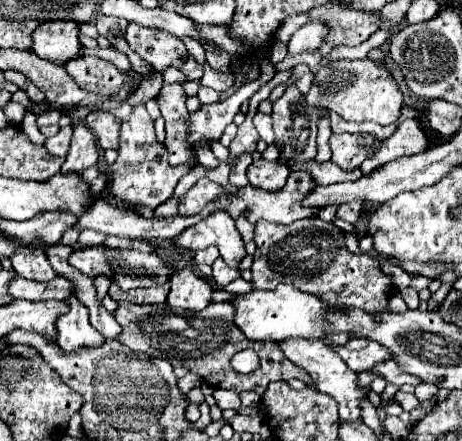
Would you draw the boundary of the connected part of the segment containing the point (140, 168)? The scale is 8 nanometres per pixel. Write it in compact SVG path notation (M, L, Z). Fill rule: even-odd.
M144 105L134 107L132 115L124 119L122 129L120 129L120 147L118 147L118 159L110 167L112 179L110 179L110 191L118 199L118 203L126 207L150 207L156 209L164 201L168 201L174 193L176 183L180 177L184 177L192 167L196 165L196 159L190 165L180 165L180 167L170 167L168 163L168 151L162 143L156 141L154 137L154 127L152 119L146 113Z

